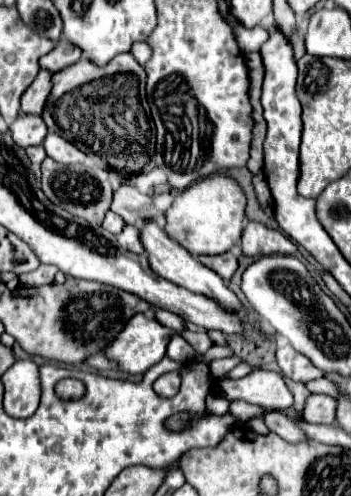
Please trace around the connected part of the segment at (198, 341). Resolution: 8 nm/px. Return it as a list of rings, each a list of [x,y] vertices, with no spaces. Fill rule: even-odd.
[[[184,331],[184,333],[180,333],[198,353],[206,353],[210,347],[212,347],[212,341],[210,341],[210,337],[206,335],[206,333],[192,333],[192,331]]]

